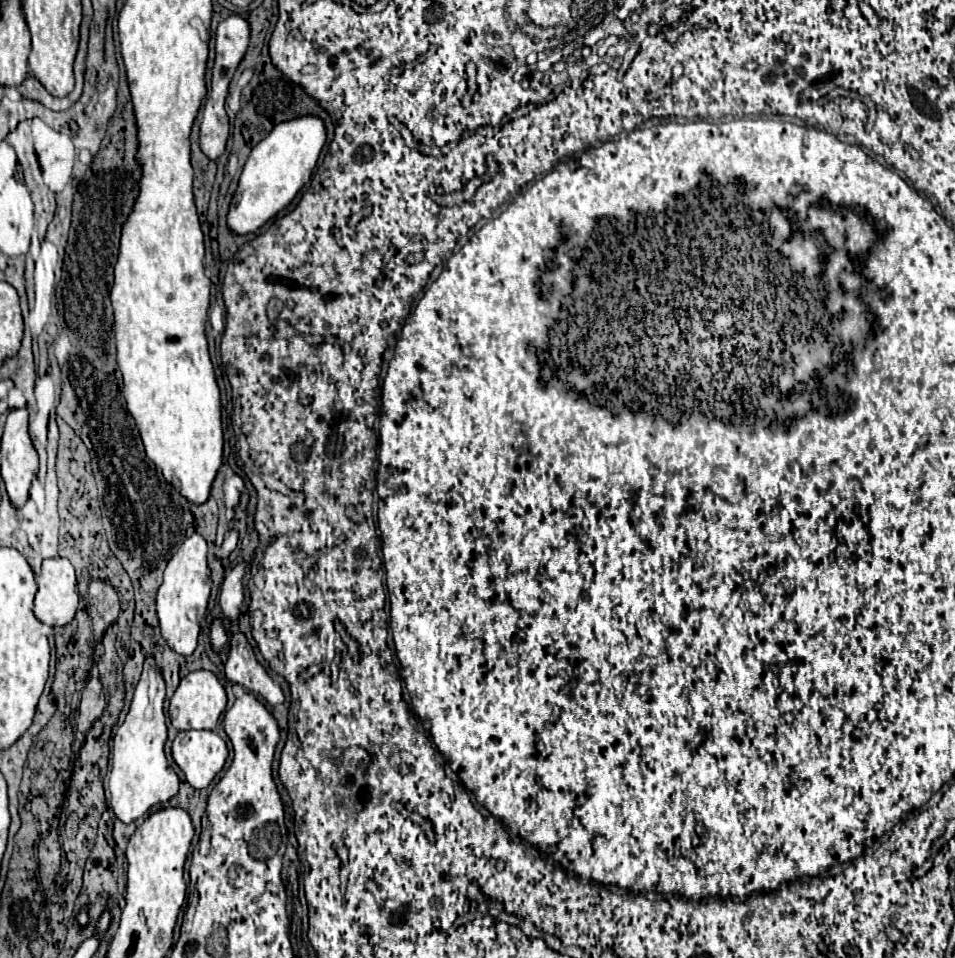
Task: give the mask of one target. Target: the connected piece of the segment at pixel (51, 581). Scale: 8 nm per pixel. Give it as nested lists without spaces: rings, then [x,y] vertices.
[[[55,556],[43,560],[41,574],[37,578],[39,590],[35,594],[35,616],[47,626],[65,626],[73,620],[77,606],[79,606],[79,596],[75,592],[75,570],[67,558]]]

